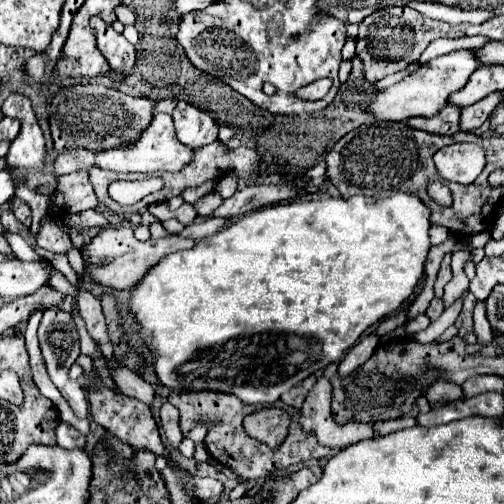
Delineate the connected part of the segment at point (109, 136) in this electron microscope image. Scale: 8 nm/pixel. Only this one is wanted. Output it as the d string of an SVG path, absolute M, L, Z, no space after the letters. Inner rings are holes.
M76 84L60 90L48 106L48 120L52 128L54 146L58 152L84 148L102 152L134 144L140 134L152 124L158 100L146 96L132 96L104 84Z

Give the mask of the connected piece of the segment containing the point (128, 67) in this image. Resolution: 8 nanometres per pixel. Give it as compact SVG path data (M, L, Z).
M94 16L90 20L90 26L96 34L98 50L102 52L102 56L106 56L112 70L132 74L132 66L136 62L136 48L100 16Z

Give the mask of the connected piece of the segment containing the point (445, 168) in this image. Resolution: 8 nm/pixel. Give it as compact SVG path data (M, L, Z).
M466 142L440 148L434 154L434 164L442 178L458 184L470 184L482 172L486 160L484 150L478 144Z

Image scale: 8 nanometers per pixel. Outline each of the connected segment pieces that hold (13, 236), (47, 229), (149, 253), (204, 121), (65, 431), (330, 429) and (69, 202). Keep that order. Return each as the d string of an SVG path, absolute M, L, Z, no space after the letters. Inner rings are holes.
M7 231L3 235L17 259L28 262L40 259L36 251L19 234Z
M44 216L40 222L40 234L38 234L38 246L44 250L50 250L54 254L66 254L74 248L72 240L68 234L64 234L64 230L56 228L54 218Z
M130 226L122 228L106 228L102 230L92 242L90 248L84 256L86 262L92 264L92 276L98 284L112 288L112 290L124 290L136 286L164 256L178 252L178 250L188 250L196 242L192 238L180 238L180 236L168 236L168 238L150 238L148 242L138 242L134 238L134 232Z
M178 102L178 106L172 112L172 118L176 124L178 140L188 144L190 148L202 148L218 140L218 130L220 130L218 122L210 118L204 110L188 102Z
M60 420L58 428L56 428L56 436L58 436L58 446L62 446L62 448L70 450L70 448L84 448L86 446L84 436L68 422Z
M320 376L300 410L300 428L312 434L318 444L328 448L344 448L364 438L372 438L372 424L348 422L338 424L330 412L330 382Z
M72 172L58 178L58 192L64 194L64 212L78 214L96 208L98 200L92 196L92 184L86 172Z

